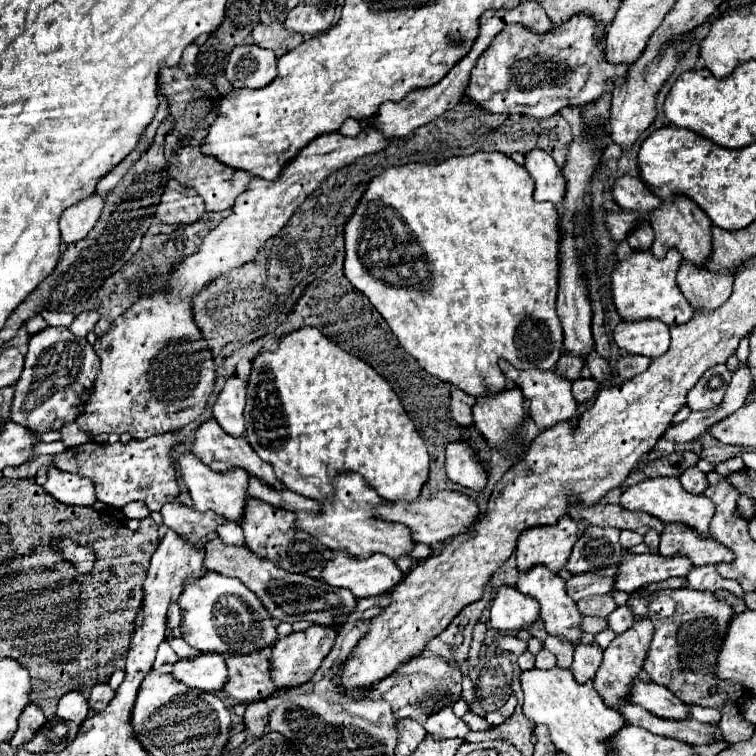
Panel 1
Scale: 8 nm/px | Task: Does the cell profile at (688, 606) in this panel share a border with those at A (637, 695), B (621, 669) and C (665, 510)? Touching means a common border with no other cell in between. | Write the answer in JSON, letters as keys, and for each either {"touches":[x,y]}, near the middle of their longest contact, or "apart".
{"A":{"touches":[670,691]},"B":{"touches":[651,638]},"C":"apart"}

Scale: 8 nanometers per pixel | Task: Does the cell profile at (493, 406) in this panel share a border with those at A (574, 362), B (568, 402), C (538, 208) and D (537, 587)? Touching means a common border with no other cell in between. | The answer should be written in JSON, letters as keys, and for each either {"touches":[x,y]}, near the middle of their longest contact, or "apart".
{"A":"apart","B":{"touches":[520,390]},"C":{"touches":[493,392]},"D":"apart"}

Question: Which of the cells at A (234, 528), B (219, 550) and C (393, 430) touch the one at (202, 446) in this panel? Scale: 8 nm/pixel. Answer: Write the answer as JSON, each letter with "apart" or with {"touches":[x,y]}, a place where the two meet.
{"A":"apart","B":"apart","C":{"touches":[263,461]}}

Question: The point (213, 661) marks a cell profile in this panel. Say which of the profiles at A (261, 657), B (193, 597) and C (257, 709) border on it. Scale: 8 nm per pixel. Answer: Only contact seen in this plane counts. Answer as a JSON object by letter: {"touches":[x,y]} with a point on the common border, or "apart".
{"A":{"touches":[226,670]},"B":{"touches":[213,652]},"C":"apart"}

